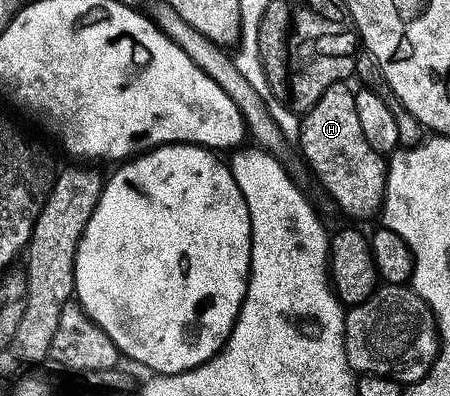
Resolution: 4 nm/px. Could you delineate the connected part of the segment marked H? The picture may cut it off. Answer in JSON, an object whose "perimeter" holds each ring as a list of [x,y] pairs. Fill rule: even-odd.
{"perimeter":[[[339,83],[312,111],[306,112],[301,119],[301,130],[297,140],[298,146],[303,146],[303,155],[311,166],[316,177],[323,182],[323,187],[335,198],[335,203],[351,219],[371,219],[380,214],[383,209],[383,199],[387,195],[387,168],[388,160],[376,152],[369,141],[365,139],[364,130],[361,129],[360,118],[357,115],[356,92],[349,89],[347,83]]]}

